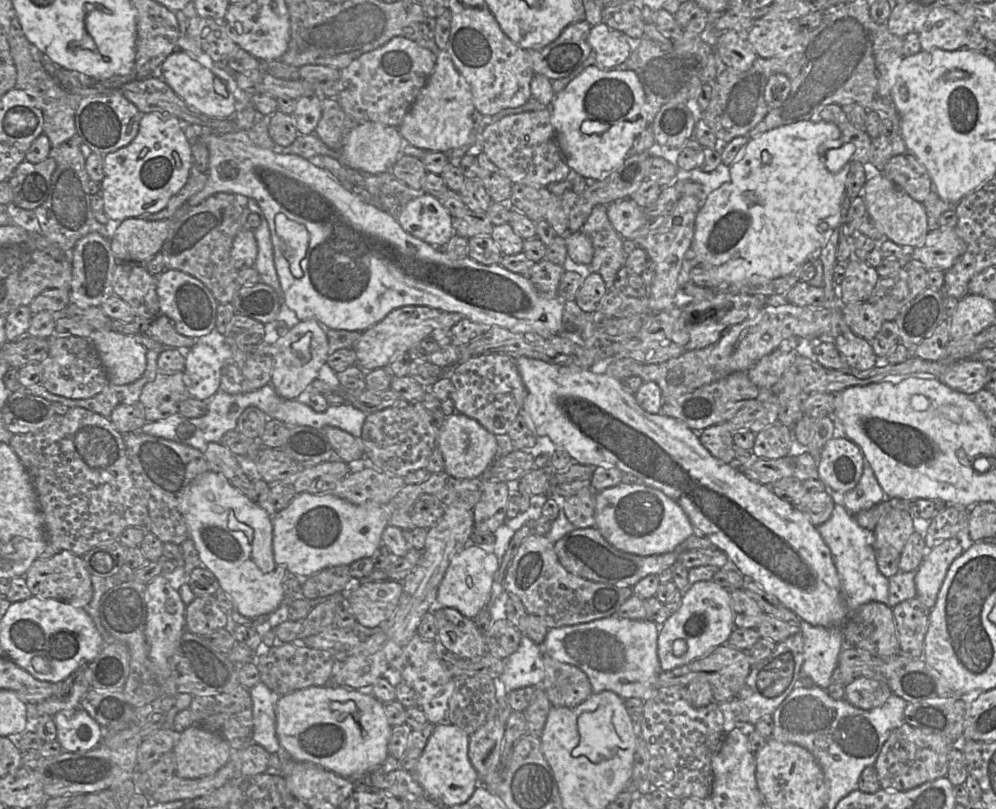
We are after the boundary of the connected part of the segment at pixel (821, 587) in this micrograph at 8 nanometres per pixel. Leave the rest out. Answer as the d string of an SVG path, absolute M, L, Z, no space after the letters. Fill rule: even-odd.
M518 357L515 362L526 389L526 398L520 416L524 417L527 426L533 422L536 435L549 437L555 446L562 447L567 451L573 462L593 467L616 467L623 473L623 483L646 485L662 491L666 496L676 501L688 516L693 526L694 536L708 540L714 547L723 551L744 576L752 578L767 594L776 597L787 609L792 611L798 617L800 624L801 621L805 621L826 627L843 627L845 625L849 611L842 595L841 582L830 549L820 536L817 527L811 523L806 514L791 503L776 496L769 486L749 479L740 471L739 467L715 458L703 446L699 434L683 422L664 414L662 411L658 414L650 414L643 410L637 404L635 395L625 389L620 380L606 373L596 373L591 369L583 369L571 363L558 364L527 357Z

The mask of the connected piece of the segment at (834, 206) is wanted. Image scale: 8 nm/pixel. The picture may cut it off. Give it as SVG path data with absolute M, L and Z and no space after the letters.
M823 120L819 122L799 121L783 125L749 140L740 157L729 167L729 180L707 196L697 215L692 249L699 263L708 273L708 281L705 281L704 287L727 290L741 287L759 287L791 274L814 257L820 258L822 248L828 242L833 230L840 225L841 202L846 193L846 181L853 152L853 144L842 143L839 128L835 124Z

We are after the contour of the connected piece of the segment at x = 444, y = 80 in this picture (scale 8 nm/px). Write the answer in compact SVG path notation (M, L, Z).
M440 50L427 83L399 127L404 143L425 151L448 154L472 143L474 112L470 85L454 66L447 50Z

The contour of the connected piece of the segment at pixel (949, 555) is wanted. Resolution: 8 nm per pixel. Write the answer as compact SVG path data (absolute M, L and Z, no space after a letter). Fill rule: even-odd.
M958 538L944 540L927 549L915 571L916 597L929 609L936 603L939 589L951 563L963 552Z

